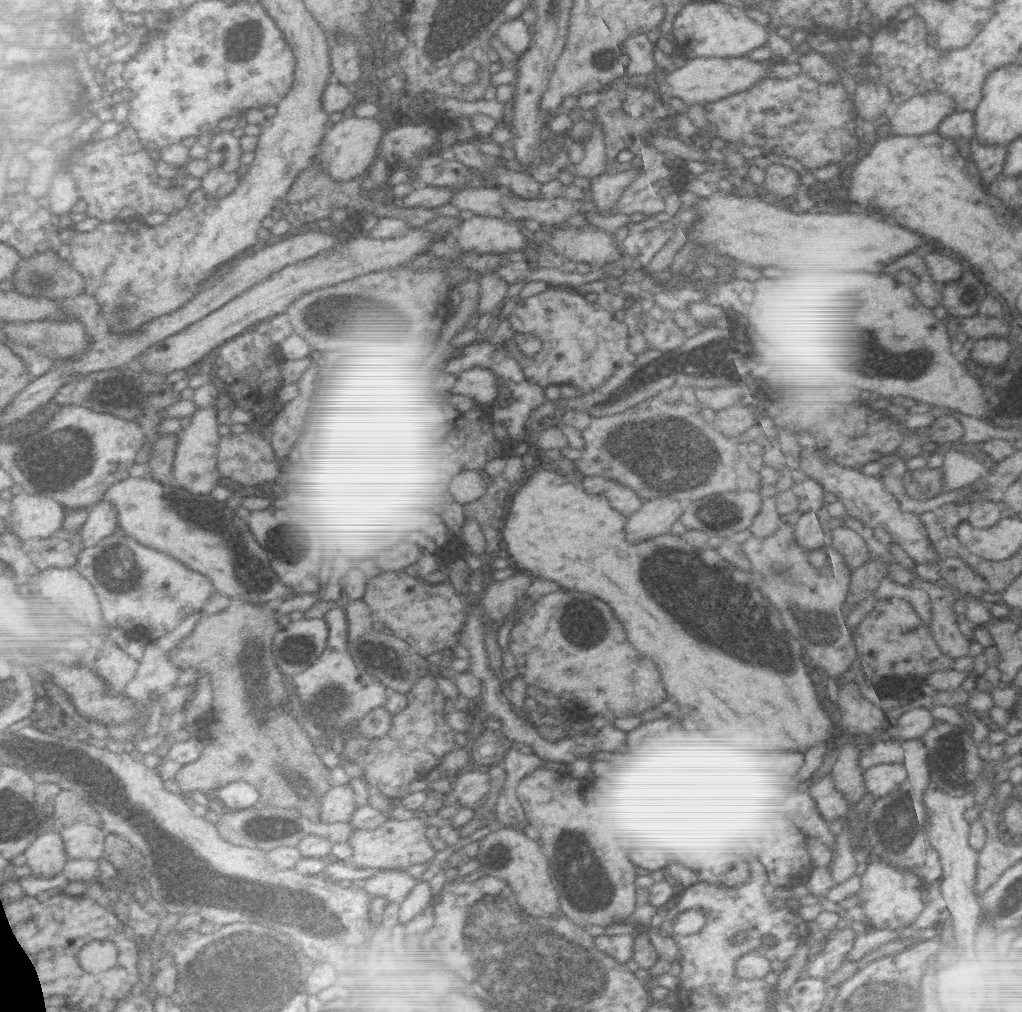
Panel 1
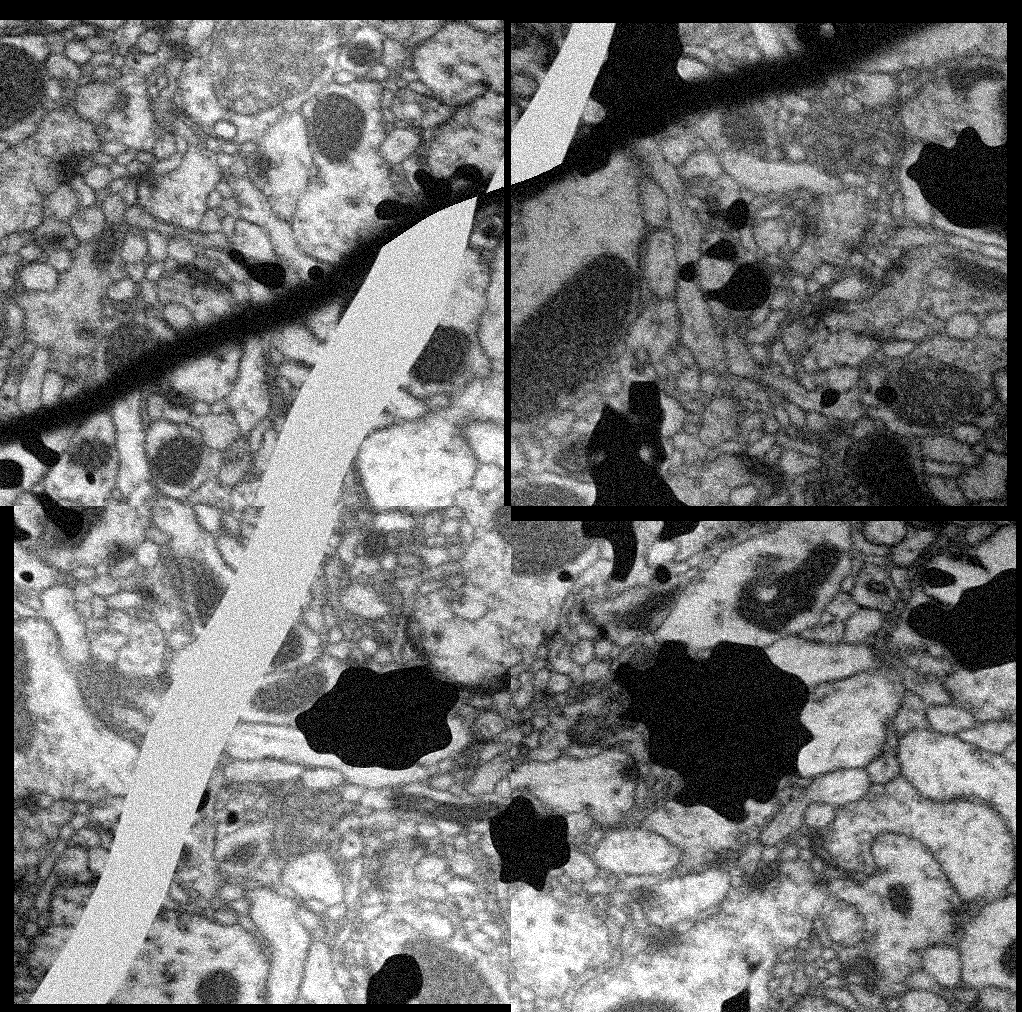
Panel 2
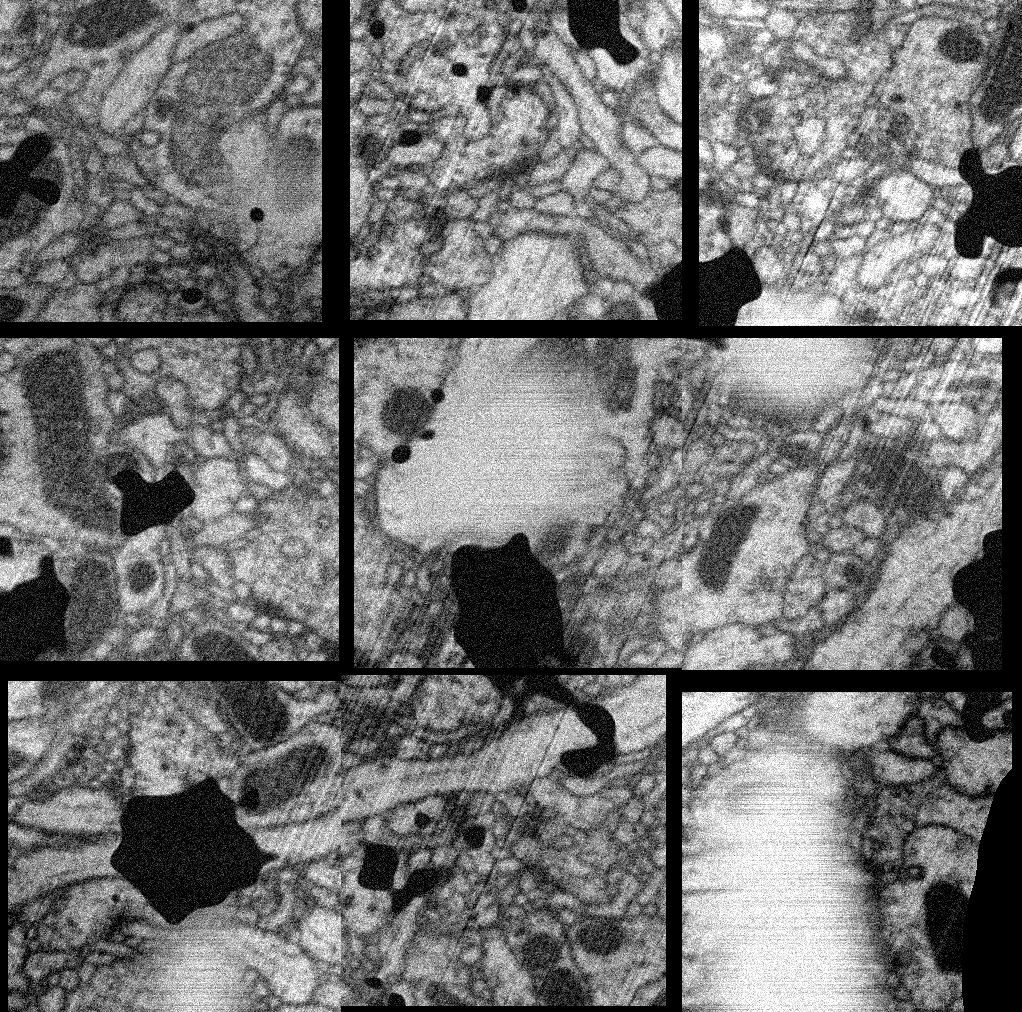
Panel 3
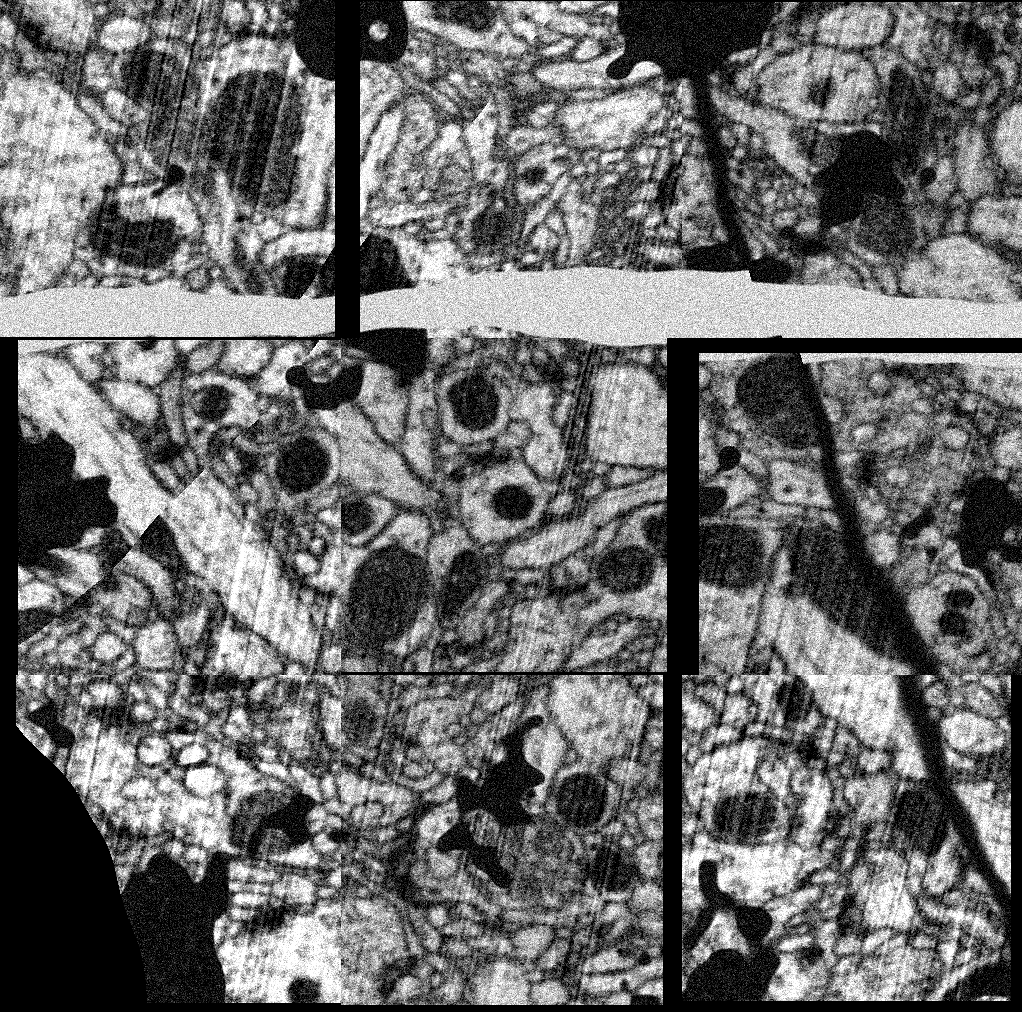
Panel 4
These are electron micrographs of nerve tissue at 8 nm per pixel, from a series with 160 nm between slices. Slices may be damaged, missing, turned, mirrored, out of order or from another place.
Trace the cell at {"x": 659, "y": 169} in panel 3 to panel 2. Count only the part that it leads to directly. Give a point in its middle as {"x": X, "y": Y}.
{"x": 752, "y": 176}

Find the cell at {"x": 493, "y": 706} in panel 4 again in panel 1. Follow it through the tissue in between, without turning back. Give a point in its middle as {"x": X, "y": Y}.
{"x": 470, "y": 787}

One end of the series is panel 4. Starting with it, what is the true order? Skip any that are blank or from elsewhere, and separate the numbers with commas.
4, 2, 1, 3

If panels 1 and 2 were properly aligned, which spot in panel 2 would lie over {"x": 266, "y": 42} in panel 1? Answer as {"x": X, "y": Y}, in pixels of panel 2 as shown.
{"x": 246, "y": 982}

